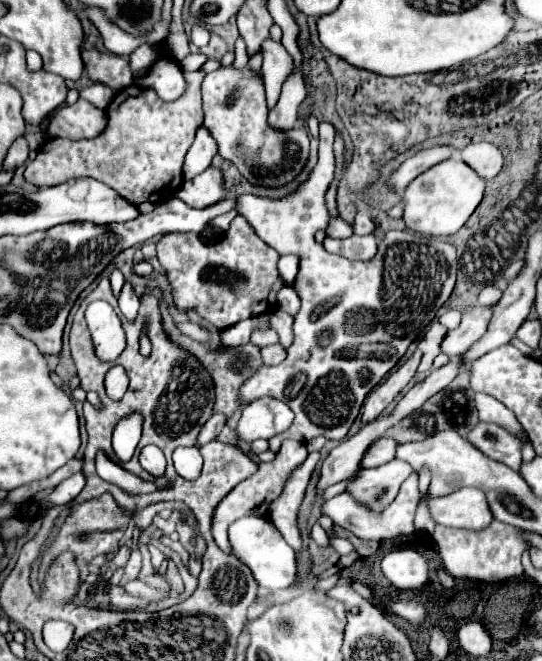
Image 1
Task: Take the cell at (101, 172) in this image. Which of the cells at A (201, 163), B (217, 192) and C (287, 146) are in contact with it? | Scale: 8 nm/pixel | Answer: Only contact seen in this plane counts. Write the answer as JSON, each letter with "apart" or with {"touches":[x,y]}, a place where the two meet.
{"A":{"touches":[187,151]},"B":{"touches":[179,188]},"C":{"touches":[201,99]}}

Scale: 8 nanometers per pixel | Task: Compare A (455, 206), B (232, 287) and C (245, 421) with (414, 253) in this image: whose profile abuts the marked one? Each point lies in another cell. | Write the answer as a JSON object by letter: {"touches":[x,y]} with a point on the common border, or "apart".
{"A":{"touches":[424,234]},"B":{"touches":[259,236]},"C":{"touches":[274,397]}}

